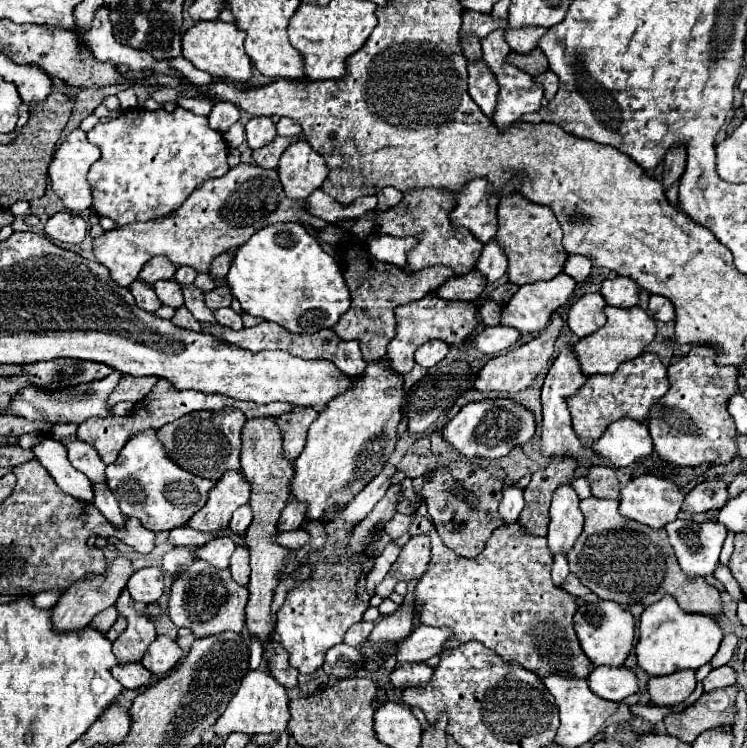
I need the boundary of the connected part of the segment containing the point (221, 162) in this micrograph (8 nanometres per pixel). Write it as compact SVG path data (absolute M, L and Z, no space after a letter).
M182 106L174 108L172 112L166 112L164 108L158 108L154 112L126 110L118 118L112 118L104 124L98 122L88 132L88 140L102 152L100 160L96 160L88 172L88 182L92 186L92 210L98 216L114 220L118 226L166 216L182 206L182 202L202 182L210 178L220 178L230 170L226 162L228 144L222 134L208 126L206 116L198 116Z

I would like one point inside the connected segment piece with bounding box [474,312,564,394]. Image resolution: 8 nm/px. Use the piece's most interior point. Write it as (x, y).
(515, 370)

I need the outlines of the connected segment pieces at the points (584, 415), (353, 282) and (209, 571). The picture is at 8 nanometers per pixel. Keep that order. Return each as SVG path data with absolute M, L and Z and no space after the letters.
M642 354L634 360L622 362L620 370L616 370L614 374L588 376L584 386L580 386L580 390L572 394L572 398L568 398L572 428L584 442L596 442L614 420L636 418L636 422L646 424L652 406L668 392L668 386L670 382L666 366L660 362L658 354Z
M346 232L344 240L336 246L336 252L340 254L342 274L352 294L352 306L340 316L340 322L334 326L334 332L344 340L364 342L360 344L360 350L368 364L382 360L386 354L386 342L392 340L396 324L394 308L398 304L408 304L424 298L428 292L434 292L448 278L454 276L454 272L444 266L430 266L420 272L404 272L398 266L388 266L388 262L376 262L376 258L368 254L366 242L350 232Z
M196 560L182 576L174 580L168 602L168 616L178 628L192 628L196 638L220 634L226 630L242 632L246 600L248 590L232 580L230 570L218 570L204 560Z

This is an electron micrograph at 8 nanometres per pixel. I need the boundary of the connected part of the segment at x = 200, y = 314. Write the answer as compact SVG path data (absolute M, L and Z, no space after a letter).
M184 284L182 294L184 294L184 306L192 312L192 316L198 322L210 322L210 324L216 322L212 316L212 310L206 308L206 304L204 304L202 290L198 290L194 284Z

